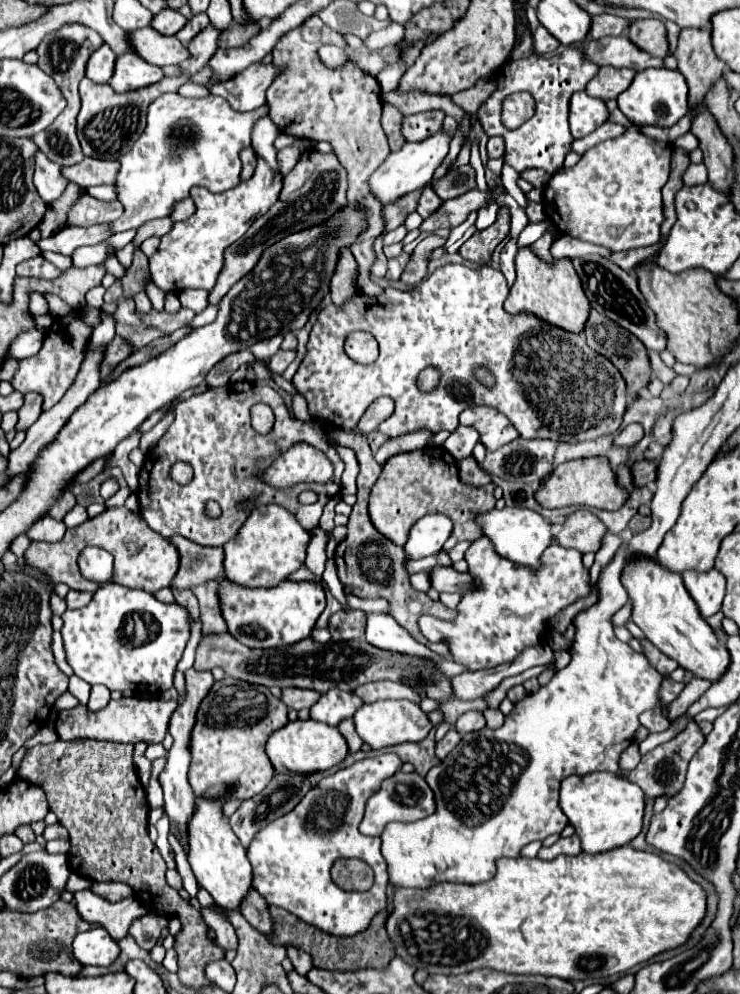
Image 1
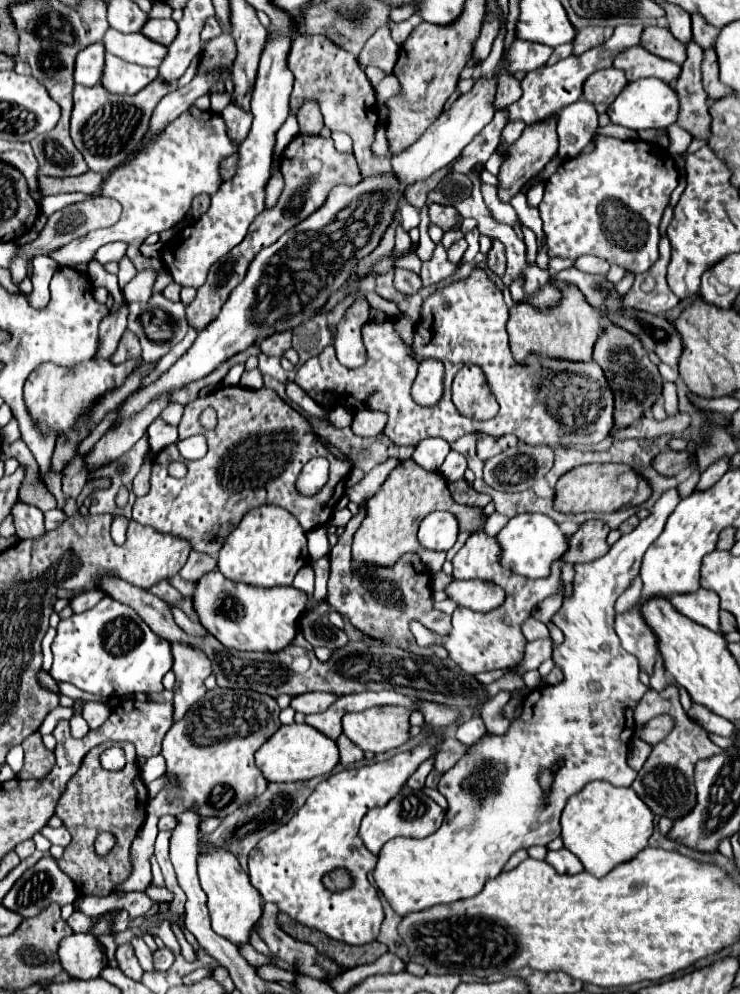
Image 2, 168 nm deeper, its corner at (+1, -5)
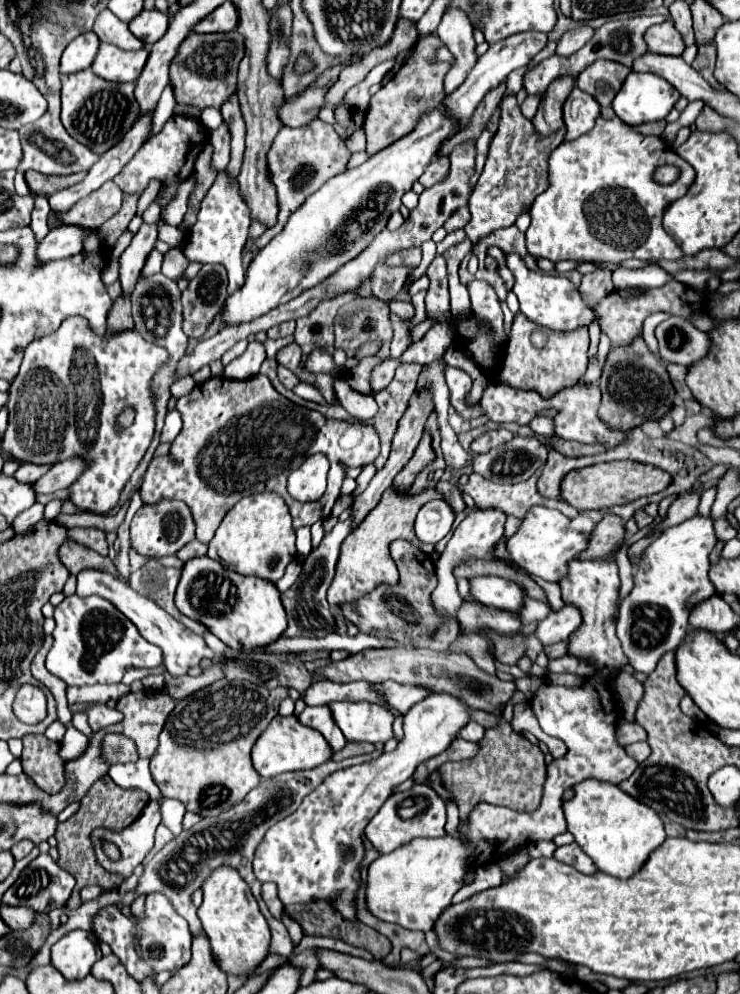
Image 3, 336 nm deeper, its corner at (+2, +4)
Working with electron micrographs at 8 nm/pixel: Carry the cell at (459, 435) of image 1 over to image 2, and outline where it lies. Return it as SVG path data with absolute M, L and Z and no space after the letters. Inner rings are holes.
M449 452L449 456L445 458L443 466L439 468L441 476L447 480L447 482L455 482L459 478L463 478L463 472L467 470L467 462L465 458L459 454L459 452Z

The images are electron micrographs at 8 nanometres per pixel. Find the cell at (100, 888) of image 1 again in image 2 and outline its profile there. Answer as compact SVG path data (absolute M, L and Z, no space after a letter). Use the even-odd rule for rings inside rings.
M209 690L199 702L195 702L187 714L173 722L163 740L163 758L169 776L175 776L175 784L165 788L149 802L147 818L134 839L130 855L133 872L119 886L121 890L147 890L152 880L150 857L159 832L157 824L163 814L181 814L193 810L201 818L217 816L225 818L233 810L245 806L253 798L261 796L267 788L267 780L255 766L255 750L277 732L279 706L267 694L255 694L253 690ZM241 730L251 730L247 736L239 736Z

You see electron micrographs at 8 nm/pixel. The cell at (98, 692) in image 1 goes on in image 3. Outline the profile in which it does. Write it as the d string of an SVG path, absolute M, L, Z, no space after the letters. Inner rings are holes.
M82 703L82 705L70 705L72 713L80 713L86 711L88 715L88 723L92 727L92 731L100 731L106 725L118 723L122 719L122 713L118 713L116 709L110 709L106 703Z

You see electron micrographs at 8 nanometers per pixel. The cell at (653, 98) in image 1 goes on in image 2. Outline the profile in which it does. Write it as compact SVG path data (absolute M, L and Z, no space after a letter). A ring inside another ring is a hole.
M641 78L641 80L629 82L607 110L611 122L631 130L669 128L671 124L677 122L677 112L679 112L679 98L675 90L669 84L661 82L659 78Z

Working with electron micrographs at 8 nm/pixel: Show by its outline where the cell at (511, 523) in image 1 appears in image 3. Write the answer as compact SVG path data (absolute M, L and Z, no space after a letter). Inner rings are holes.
M540 505L532 507L528 511L528 517L524 517L524 521L520 523L518 531L506 539L506 551L520 567L528 569L530 575L558 583L558 579L566 575L566 563L586 549L586 535L570 529L568 523L570 519L564 517L560 511Z

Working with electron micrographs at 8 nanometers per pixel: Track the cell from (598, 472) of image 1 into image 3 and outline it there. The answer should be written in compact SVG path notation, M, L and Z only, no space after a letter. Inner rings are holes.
M608 461L608 463L596 463L590 467L570 471L560 483L560 491L562 491L560 495L566 503L576 507L578 511L606 509L612 505L622 505L658 493L668 483L670 483L670 475L658 467L638 463L638 461Z

